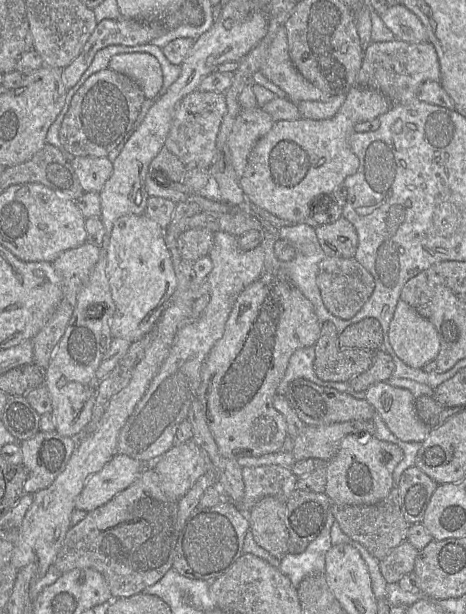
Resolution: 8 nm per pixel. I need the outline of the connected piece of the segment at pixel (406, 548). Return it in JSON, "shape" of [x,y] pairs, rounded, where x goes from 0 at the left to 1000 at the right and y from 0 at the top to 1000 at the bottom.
{"shape":[[[867,879],[813,914],[820,938],[830,950],[850,950],[867,936],[888,928],[895,896],[878,881]]]}

